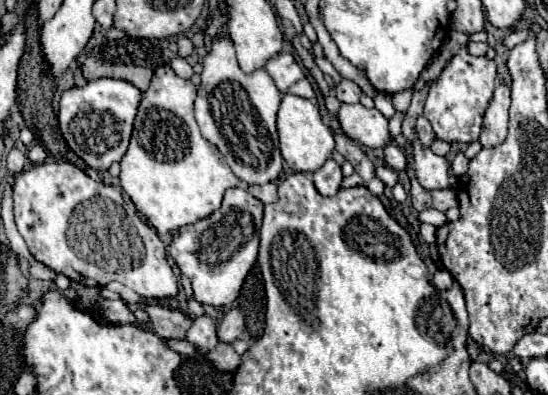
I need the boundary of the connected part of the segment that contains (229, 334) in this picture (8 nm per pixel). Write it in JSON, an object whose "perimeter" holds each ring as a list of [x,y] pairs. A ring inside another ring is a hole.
{"perimeter":[[[229,309],[227,313],[223,313],[219,327],[217,327],[217,337],[223,343],[233,343],[245,329],[245,319],[243,313],[239,309]]]}

